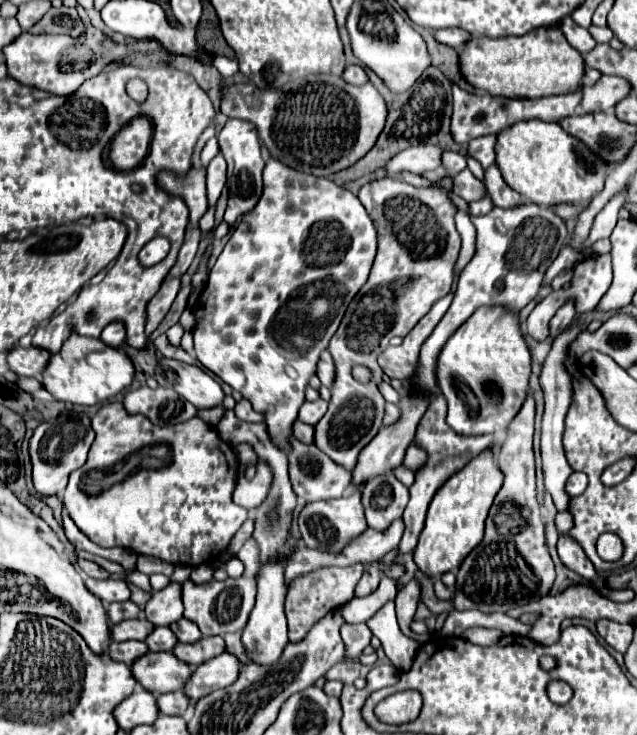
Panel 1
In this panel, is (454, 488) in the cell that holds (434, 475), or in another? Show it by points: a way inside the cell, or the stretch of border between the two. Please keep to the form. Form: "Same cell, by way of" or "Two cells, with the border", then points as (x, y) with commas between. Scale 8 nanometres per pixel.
Two cells, with the border (413, 552), (414, 548), (418, 545), (420, 534), (425, 526), (428, 508), (436, 492), (458, 470), (467, 466), (484, 450), (491, 448)

